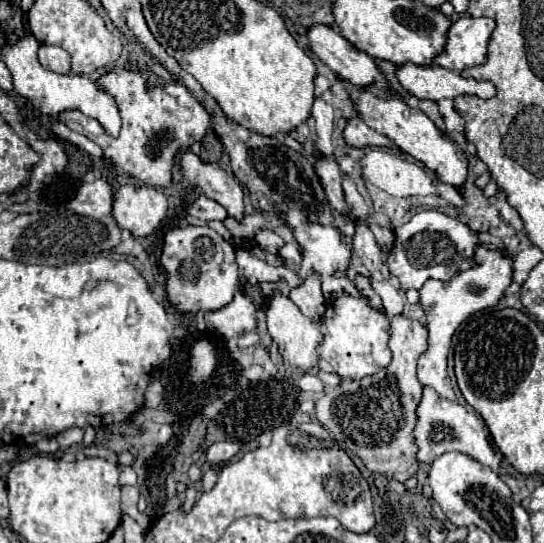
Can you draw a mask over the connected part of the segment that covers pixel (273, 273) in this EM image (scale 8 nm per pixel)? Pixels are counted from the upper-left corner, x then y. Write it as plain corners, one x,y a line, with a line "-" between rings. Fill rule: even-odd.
237,249
237,265
239,265
239,277
241,281
249,281
249,283
259,283
259,281
279,281
285,279
289,283
289,287
297,287
301,283
299,275
293,273
287,267
271,267
265,261
251,257
247,249

